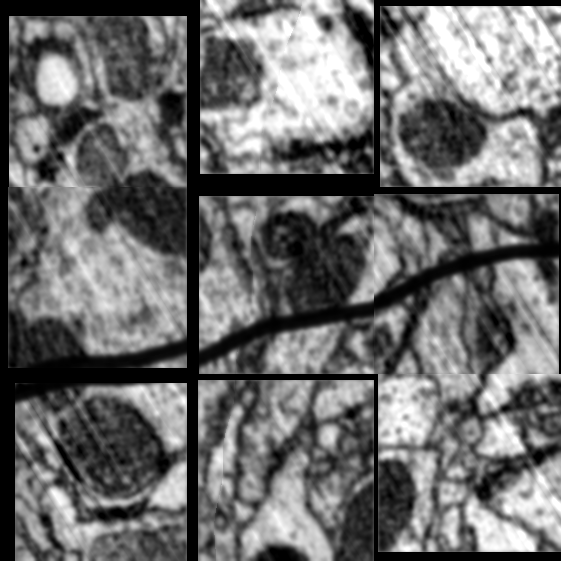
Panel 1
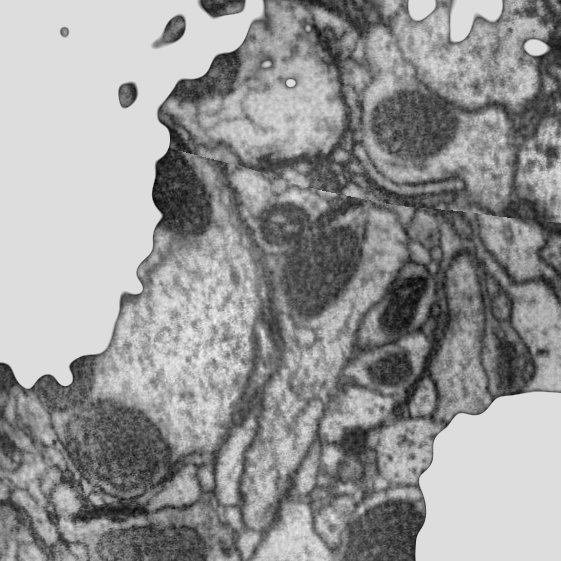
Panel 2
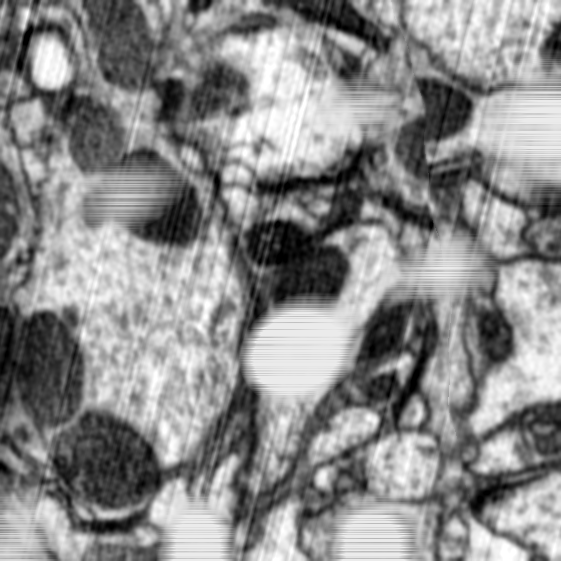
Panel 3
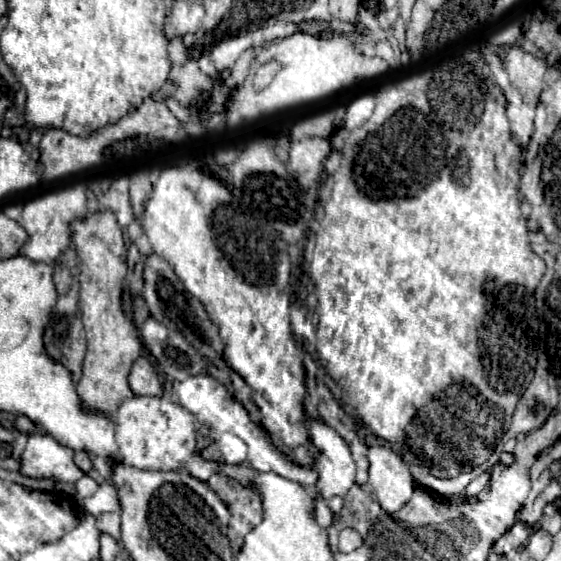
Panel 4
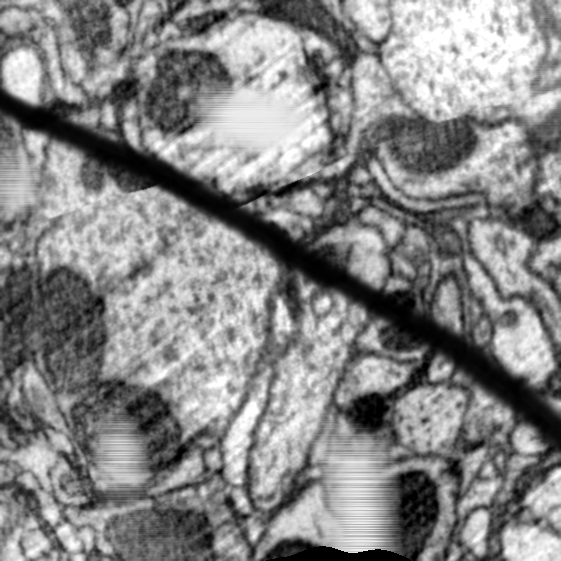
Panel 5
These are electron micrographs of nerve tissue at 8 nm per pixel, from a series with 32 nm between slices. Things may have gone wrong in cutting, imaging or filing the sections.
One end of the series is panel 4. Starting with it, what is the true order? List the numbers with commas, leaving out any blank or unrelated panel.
4, 3, 1, 2, 5

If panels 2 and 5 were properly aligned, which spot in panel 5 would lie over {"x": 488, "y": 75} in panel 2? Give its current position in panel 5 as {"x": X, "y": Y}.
{"x": 478, "y": 97}

